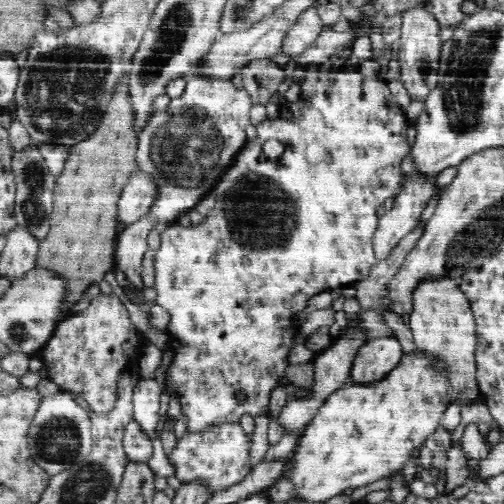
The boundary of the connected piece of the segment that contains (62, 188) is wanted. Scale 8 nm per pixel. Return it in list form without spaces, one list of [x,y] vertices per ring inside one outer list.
[[[129,68],[121,74],[118,83],[112,88],[110,102],[106,104],[102,120],[90,132],[90,136],[69,148],[69,154],[61,174],[55,178],[54,216],[47,239],[39,245],[36,265],[47,265],[48,268],[59,269],[72,281],[71,302],[76,302],[91,283],[103,280],[104,273],[113,270],[115,265],[115,244],[117,227],[117,200],[120,190],[128,185],[132,176],[136,175],[139,128],[137,127],[137,110],[134,96],[131,95]]]

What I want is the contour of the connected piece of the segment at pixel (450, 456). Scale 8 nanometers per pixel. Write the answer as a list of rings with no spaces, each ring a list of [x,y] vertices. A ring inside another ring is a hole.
[[[463,436],[456,446],[450,447],[447,451],[445,473],[447,474],[447,488],[456,488],[471,484],[475,479],[472,468],[470,468],[471,456],[463,446]]]

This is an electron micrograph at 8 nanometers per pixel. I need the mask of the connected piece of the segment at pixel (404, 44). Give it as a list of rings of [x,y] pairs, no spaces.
[[[426,9],[406,11],[403,13],[401,24],[401,39],[399,46],[401,66],[401,82],[408,90],[411,100],[425,101],[438,84],[439,54],[441,40],[439,37],[438,21]]]

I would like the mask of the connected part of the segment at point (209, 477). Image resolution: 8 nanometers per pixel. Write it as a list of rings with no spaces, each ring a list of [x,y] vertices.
[[[218,420],[204,429],[182,429],[167,457],[181,486],[204,487],[208,496],[228,491],[252,472],[252,435],[239,420]]]

